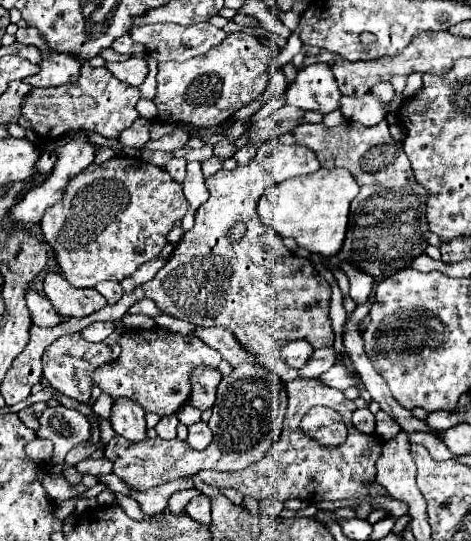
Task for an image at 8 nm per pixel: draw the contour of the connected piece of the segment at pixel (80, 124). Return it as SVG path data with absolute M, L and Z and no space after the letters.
M86 63L80 67L80 77L74 83L50 87L50 89L32 89L22 103L22 115L30 121L34 133L42 141L56 141L62 135L72 131L96 131L106 139L116 139L124 129L128 129L140 113L136 111L136 103L140 99L138 87L132 87L120 79L116 79L106 67L88 67Z

